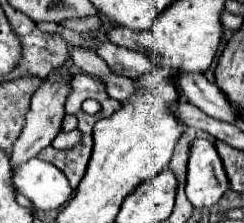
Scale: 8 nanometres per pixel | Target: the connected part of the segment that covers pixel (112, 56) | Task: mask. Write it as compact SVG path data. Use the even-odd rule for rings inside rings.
M102 43L96 49L96 53L104 57L104 61L108 63L108 67L114 75L136 79L152 69L152 61L150 61L150 57L146 57L146 53L130 51L126 47L118 47L114 43Z

